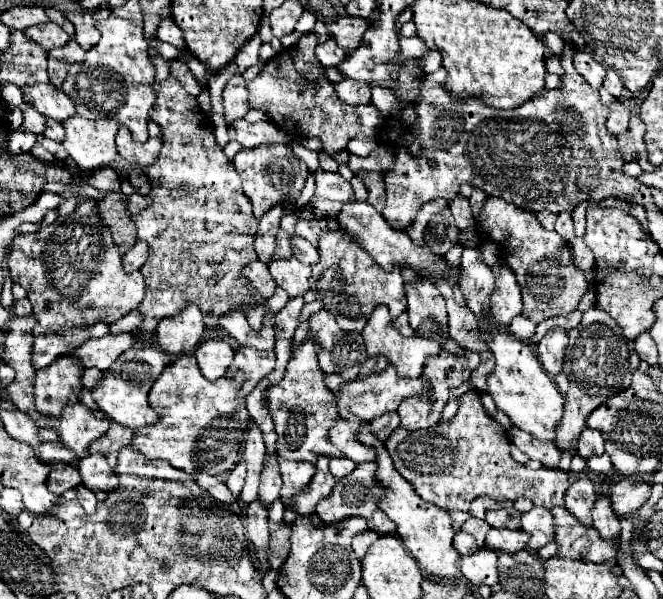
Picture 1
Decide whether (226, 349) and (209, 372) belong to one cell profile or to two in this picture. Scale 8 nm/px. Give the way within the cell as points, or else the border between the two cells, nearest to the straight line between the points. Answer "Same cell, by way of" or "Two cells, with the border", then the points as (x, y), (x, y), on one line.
Same cell, by way of (219, 361)

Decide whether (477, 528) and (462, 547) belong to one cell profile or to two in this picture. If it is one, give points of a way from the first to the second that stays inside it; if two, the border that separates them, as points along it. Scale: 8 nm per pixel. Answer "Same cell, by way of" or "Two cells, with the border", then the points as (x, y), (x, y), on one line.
Two cells, with the border (462, 530), (464, 531), (464, 533), (469, 533), (470, 535), (472, 535), (472, 537), (476, 540), (477, 546), (481, 548)

